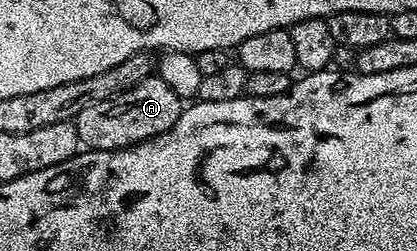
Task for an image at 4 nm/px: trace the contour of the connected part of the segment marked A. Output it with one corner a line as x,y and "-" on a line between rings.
156,75
102,101
92,101
75,119
82,146
91,149
126,149
152,137
158,137
177,122
183,111
183,99

